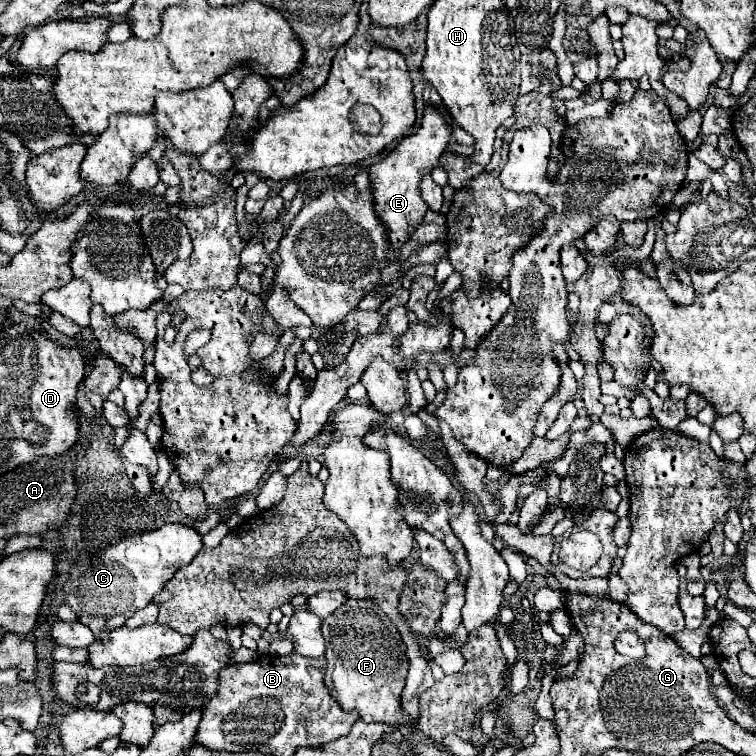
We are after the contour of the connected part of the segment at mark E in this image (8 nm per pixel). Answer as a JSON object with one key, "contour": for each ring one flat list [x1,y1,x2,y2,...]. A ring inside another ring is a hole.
{"contour":[[425,106,419,132,415,132,415,136,403,138,389,156,385,156,379,164,369,166,375,214,385,224,389,246,395,252,401,250,401,246,411,240,411,234,423,222,427,204,423,204,423,198,419,196,419,182,423,180,425,174,431,174,431,170,439,166,439,158,447,150,449,138,451,138,451,128,449,124,445,124,445,116,439,112,439,108]]}

